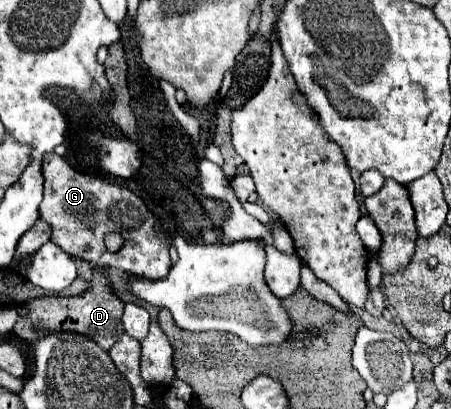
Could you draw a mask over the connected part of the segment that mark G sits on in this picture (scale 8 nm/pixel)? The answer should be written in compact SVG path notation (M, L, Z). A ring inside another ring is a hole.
M56 153L46 155L42 173L46 181L40 217L52 227L52 243L56 243L62 251L92 265L114 267L146 279L164 279L170 273L170 239L160 229L158 219L134 191L98 177L82 175ZM110 231L118 231L124 237L124 247L118 253L110 253L104 247L104 235Z

